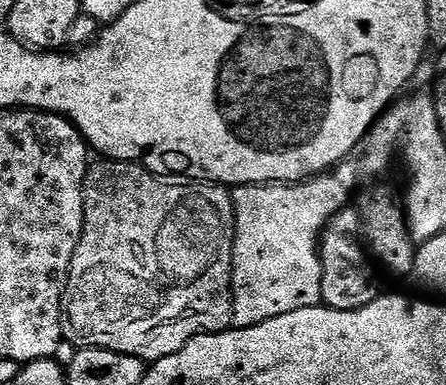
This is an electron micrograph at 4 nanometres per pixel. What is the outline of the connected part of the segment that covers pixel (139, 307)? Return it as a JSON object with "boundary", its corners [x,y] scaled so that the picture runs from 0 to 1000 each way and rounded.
{"boundary":[[[222,416],[222,429],[204,426],[184,468],[184,514],[188,517],[188,590],[179,631],[161,662],[157,699],[139,745],[139,870],[146,886],[177,906],[240,906],[269,922],[291,922],[330,943],[368,932],[399,917],[435,875],[460,865],[500,865],[520,844],[520,771],[511,758],[516,694],[520,686],[520,584],[498,556],[493,535],[480,525],[469,488],[444,475],[390,475],[363,481],[361,468],[334,449],[316,423],[296,418]]]}

